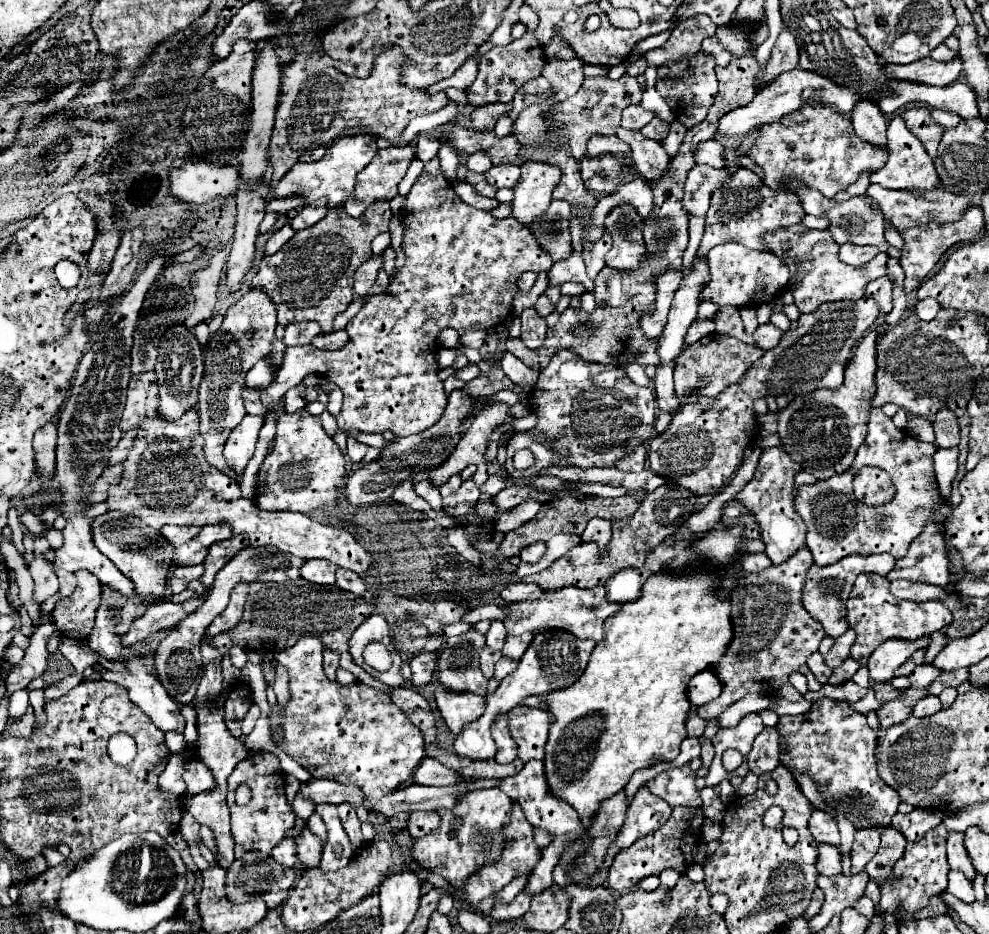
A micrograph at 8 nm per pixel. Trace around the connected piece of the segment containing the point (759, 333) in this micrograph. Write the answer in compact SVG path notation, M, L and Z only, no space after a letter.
M767 323L767 325L759 325L757 331L753 333L753 337L755 337L755 341L757 341L757 347L761 347L763 351L767 351L767 349L773 349L773 347L781 341L783 331L777 329L775 325Z

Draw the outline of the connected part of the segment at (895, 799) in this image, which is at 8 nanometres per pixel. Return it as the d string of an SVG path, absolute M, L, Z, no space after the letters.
M821 699L803 715L783 715L777 729L787 739L787 751L781 751L781 763L789 763L809 775L829 807L835 811L841 809L855 827L871 827L871 823L889 821L897 813L901 803L899 793L877 777L877 733L867 725L865 715L851 711L849 703Z

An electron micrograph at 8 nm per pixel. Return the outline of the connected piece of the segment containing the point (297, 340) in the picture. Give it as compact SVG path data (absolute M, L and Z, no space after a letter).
M314 321L291 323L285 329L285 345L307 345L317 335L321 335L321 327Z

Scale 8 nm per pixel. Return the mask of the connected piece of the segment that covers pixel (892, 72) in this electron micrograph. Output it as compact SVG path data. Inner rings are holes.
M923 57L911 65L893 65L893 63L883 65L883 71L887 71L887 77L925 83L925 85L951 85L959 77L961 69L963 69L961 59L939 63L939 61L933 61L931 57Z

